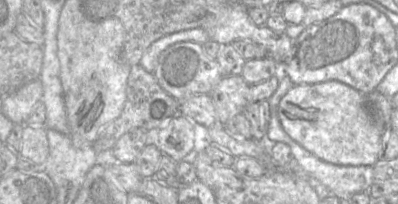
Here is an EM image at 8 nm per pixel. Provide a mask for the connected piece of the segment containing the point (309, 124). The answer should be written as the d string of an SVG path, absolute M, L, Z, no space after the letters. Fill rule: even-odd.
M339 81L294 85L281 99L278 117L283 130L318 159L339 166L372 166L380 159L382 130L370 115L366 95Z

